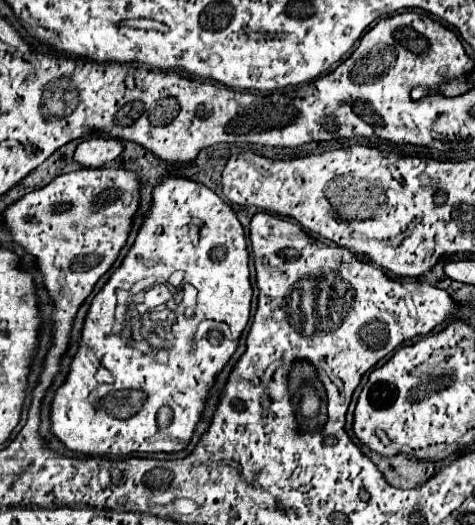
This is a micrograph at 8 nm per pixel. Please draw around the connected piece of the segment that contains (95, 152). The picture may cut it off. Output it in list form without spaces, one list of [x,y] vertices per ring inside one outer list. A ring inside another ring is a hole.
[[[89,138],[83,140],[75,150],[75,160],[85,168],[101,168],[113,162],[125,150],[117,138]]]

